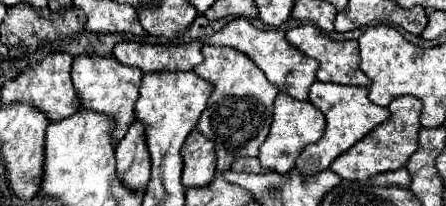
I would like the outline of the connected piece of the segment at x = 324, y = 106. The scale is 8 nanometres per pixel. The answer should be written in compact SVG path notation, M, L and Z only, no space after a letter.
M313 82L311 86L311 104L319 108L325 114L327 128L319 142L309 144L303 148L303 152L297 158L297 168L303 172L303 176L313 176L315 172L327 170L331 162L347 152L355 142L359 142L363 136L367 136L373 128L383 124L389 118L389 110L371 104L367 98L369 90L363 86L343 86L343 84L327 84L327 82Z

